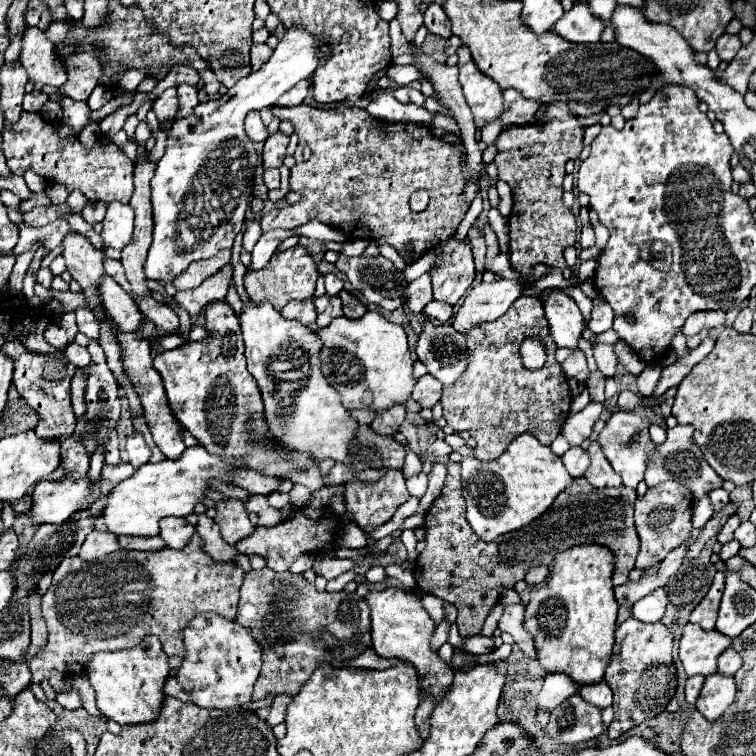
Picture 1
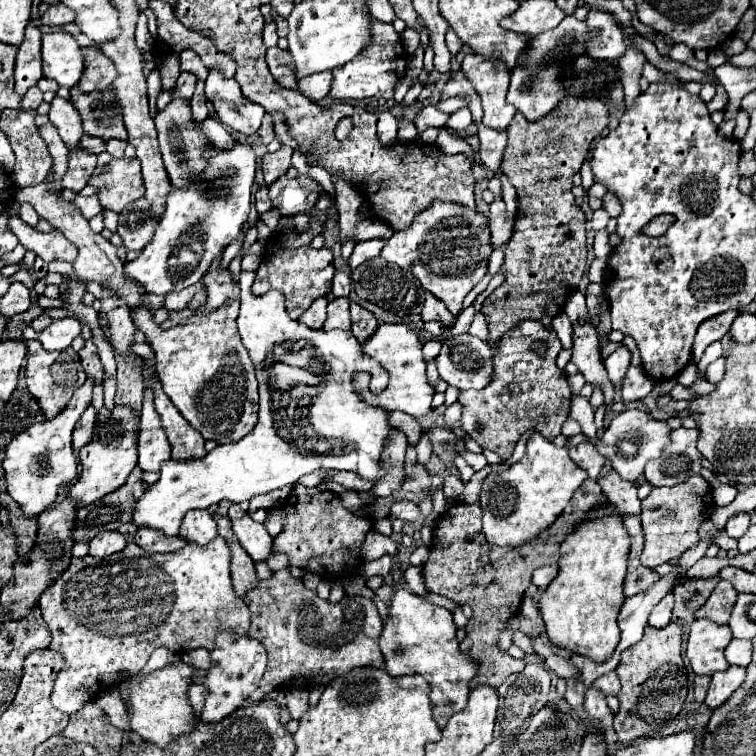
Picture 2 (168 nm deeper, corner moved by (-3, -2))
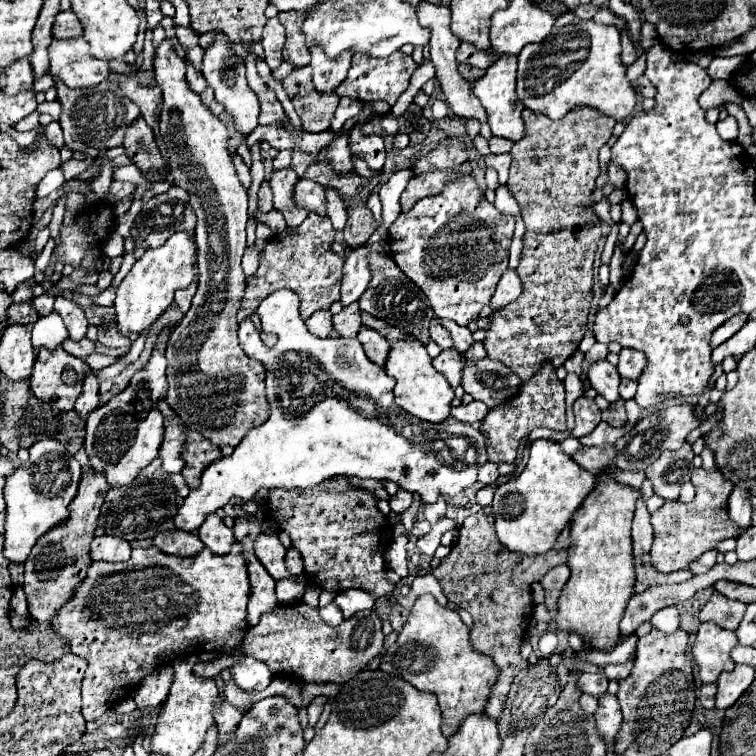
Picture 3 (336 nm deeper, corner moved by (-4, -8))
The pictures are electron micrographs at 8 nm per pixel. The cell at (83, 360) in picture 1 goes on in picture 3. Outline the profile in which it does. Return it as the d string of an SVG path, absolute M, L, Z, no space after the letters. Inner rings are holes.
M59 296L55 300L55 312L63 318L67 330L69 330L69 338L71 340L81 340L85 338L87 334L87 318L85 318L85 312L73 302L73 300L67 300L63 296Z

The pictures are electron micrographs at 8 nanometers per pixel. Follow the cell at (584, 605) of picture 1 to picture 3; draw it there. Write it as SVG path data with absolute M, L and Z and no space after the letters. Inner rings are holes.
M603 470L597 476L593 492L585 498L571 520L571 548L567 562L571 578L561 592L559 612L555 616L561 630L589 636L595 650L603 652L615 648L619 642L619 622L635 592L631 520L635 500L639 498L635 488L619 484L607 472L609 470Z

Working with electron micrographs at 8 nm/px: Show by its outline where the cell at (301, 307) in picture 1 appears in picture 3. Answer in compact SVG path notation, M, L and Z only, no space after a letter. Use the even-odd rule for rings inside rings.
M317 310L311 318L305 320L309 332L313 332L319 338L327 338L333 332L333 324L331 324L331 312L329 310Z

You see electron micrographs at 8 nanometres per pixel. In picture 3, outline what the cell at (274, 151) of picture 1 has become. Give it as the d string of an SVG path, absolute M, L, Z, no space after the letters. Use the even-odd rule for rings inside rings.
M291 168L285 170L275 170L271 176L271 190L273 190L273 206L275 210L279 210L285 216L287 226L299 226L309 210L301 210L295 206L293 202L293 188L299 182L299 178L295 176L295 172Z

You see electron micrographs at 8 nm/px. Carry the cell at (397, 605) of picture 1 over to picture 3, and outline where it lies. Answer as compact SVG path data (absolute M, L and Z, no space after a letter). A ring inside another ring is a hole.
M423 594L423 596L417 598L417 602L415 602L415 606L413 606L413 610L411 610L411 614L409 614L409 618L407 618L407 622L405 622L399 638L397 638L397 642L383 656L381 670L407 680L409 684L413 684L415 688L419 688L423 692L437 694L439 708L443 712L441 732L447 738L453 736L459 730L459 724L467 716L485 712L491 688L493 688L493 684L497 682L497 676L499 676L499 668L495 666L495 662L489 656L477 652L471 646L471 642L469 642L469 628L463 624L463 620L459 618L459 614L453 608L441 606L431 594Z

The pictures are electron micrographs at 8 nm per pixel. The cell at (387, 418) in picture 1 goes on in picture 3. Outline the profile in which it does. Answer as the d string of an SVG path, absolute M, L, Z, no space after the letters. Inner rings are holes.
M399 490L399 492L389 500L389 504L391 504L391 510L393 510L393 512L401 514L401 512L405 512L405 510L411 506L411 500L413 500L413 494L411 494L411 492Z

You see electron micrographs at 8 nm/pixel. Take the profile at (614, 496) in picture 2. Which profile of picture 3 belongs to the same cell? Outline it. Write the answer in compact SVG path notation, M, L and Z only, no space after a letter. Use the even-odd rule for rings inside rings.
M643 498L637 500L637 510L635 510L635 520L633 520L633 552L635 558L647 554L651 550L653 542L653 528L649 524L649 512L645 508Z

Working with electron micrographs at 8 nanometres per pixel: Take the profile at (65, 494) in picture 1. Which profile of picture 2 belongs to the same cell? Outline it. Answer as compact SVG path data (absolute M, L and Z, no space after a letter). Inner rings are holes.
M114 406L112 410L102 408L96 418L96 430L92 442L80 450L82 474L74 484L66 488L66 498L70 498L78 508L82 508L88 506L90 502L98 502L98 498L104 498L106 494L120 488L138 460L134 432L136 432L136 418L130 408L126 406Z

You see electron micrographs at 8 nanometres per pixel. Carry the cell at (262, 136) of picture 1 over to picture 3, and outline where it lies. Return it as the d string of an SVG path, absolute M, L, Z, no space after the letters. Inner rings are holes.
M221 34L215 36L215 40L205 48L203 54L203 68L201 68L207 84L215 90L215 98L227 108L227 112L235 120L235 128L243 134L251 134L251 130L257 128L257 116L259 116L259 102L255 92L247 86L245 78L245 62L231 50L231 42L223 38Z

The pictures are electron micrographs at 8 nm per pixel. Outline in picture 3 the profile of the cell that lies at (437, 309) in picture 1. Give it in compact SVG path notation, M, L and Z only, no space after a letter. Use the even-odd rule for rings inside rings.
M435 320L431 322L429 330L431 330L431 338L433 338L441 348L451 348L451 346L453 346L453 340L451 340L451 334L447 332L447 328L441 328L441 324L435 324Z

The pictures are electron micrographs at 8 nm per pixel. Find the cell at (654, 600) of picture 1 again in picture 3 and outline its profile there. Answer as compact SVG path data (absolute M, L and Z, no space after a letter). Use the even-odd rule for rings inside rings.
M675 606L663 608L663 610L655 612L651 622L653 622L653 628L657 628L665 634L673 634L679 628L679 610Z

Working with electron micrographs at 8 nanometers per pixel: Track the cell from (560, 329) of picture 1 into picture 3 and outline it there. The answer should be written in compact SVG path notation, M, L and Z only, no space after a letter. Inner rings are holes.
M601 360L601 362L593 364L593 366L589 368L587 380L589 380L589 384L591 384L601 396L605 396L607 402L617 402L617 400L621 400L619 390L617 390L621 376L619 376L617 368L615 368L613 364L609 364L607 360Z

